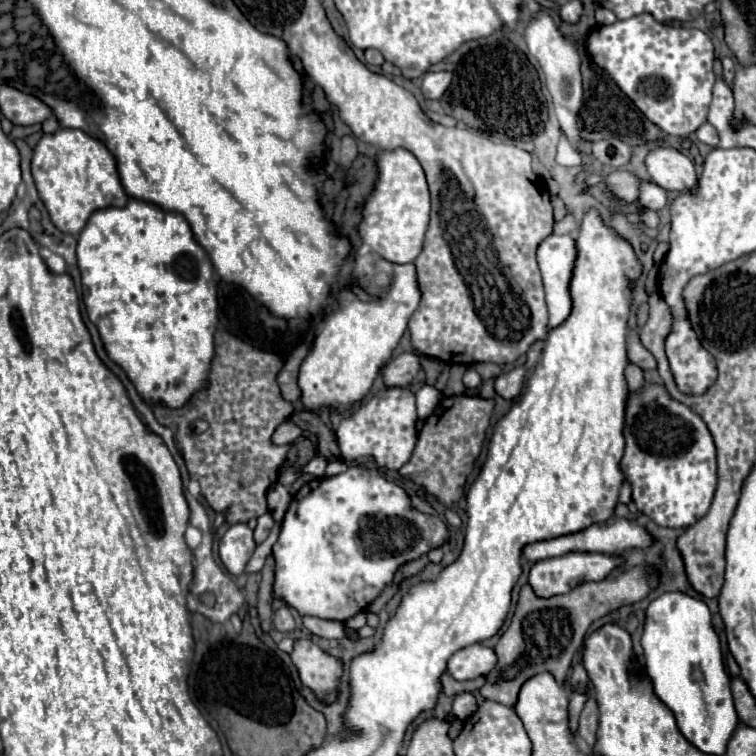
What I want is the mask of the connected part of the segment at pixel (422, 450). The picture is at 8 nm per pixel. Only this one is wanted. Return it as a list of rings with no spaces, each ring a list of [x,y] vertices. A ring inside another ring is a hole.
[[[458,394],[442,398],[436,410],[426,418],[424,428],[418,434],[418,444],[414,448],[412,458],[398,470],[400,476],[414,480],[418,486],[436,496],[446,506],[460,500],[466,478],[472,472],[474,460],[482,450],[492,410],[494,400],[484,400],[476,394]]]

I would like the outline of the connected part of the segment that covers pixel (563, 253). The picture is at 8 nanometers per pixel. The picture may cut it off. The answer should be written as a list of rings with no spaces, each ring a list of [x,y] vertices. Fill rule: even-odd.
[[[548,236],[538,248],[538,266],[544,280],[546,306],[548,306],[548,330],[560,326],[572,310],[570,302],[570,274],[576,258],[574,236]]]

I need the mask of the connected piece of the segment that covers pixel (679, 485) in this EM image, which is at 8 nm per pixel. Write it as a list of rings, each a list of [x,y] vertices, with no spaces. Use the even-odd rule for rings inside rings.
[[[646,382],[640,390],[630,392],[624,412],[624,440],[626,450],[620,468],[626,476],[626,482],[632,486],[632,500],[642,514],[652,518],[658,526],[688,528],[708,512],[716,490],[716,448],[712,434],[696,412],[670,398],[670,392],[664,384]]]

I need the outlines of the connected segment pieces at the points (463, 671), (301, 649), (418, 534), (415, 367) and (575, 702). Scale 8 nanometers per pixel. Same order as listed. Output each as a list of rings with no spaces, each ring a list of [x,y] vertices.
[[[472,644],[468,648],[458,650],[448,660],[448,672],[456,680],[472,680],[488,674],[496,666],[496,652],[484,644]]]
[[[308,638],[296,640],[294,652],[290,656],[294,666],[298,668],[302,684],[314,690],[316,696],[324,702],[332,702],[336,698],[338,678],[342,676],[340,662]]]
[[[350,466],[338,476],[308,482],[290,502],[282,520],[280,536],[274,544],[274,596],[296,608],[298,614],[346,622],[354,614],[368,608],[374,598],[378,598],[384,586],[392,582],[392,576],[400,564],[416,560],[428,550],[442,546],[446,540],[448,530],[444,522],[438,516],[414,510],[408,494],[400,486],[384,480],[376,470]]]
[[[404,352],[396,358],[392,358],[384,368],[382,368],[382,378],[386,386],[398,386],[406,388],[412,378],[418,374],[420,362],[414,352]]]
[[[570,692],[570,724],[568,724],[568,728],[570,728],[570,732],[576,736],[576,732],[578,732],[578,714],[580,714],[580,710],[582,710],[582,706],[584,706],[584,702],[586,702],[586,696],[582,696],[582,694],[574,694],[574,692]]]

